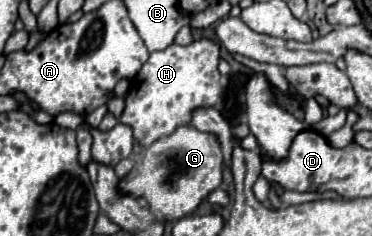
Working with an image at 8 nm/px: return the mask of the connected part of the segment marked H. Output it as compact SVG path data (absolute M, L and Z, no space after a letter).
M208 38L192 40L188 46L170 44L166 50L152 52L142 70L130 80L120 122L134 130L134 140L140 146L150 146L150 142L172 134L178 126L190 124L194 110L220 106L224 102L224 88L218 62L220 44Z

